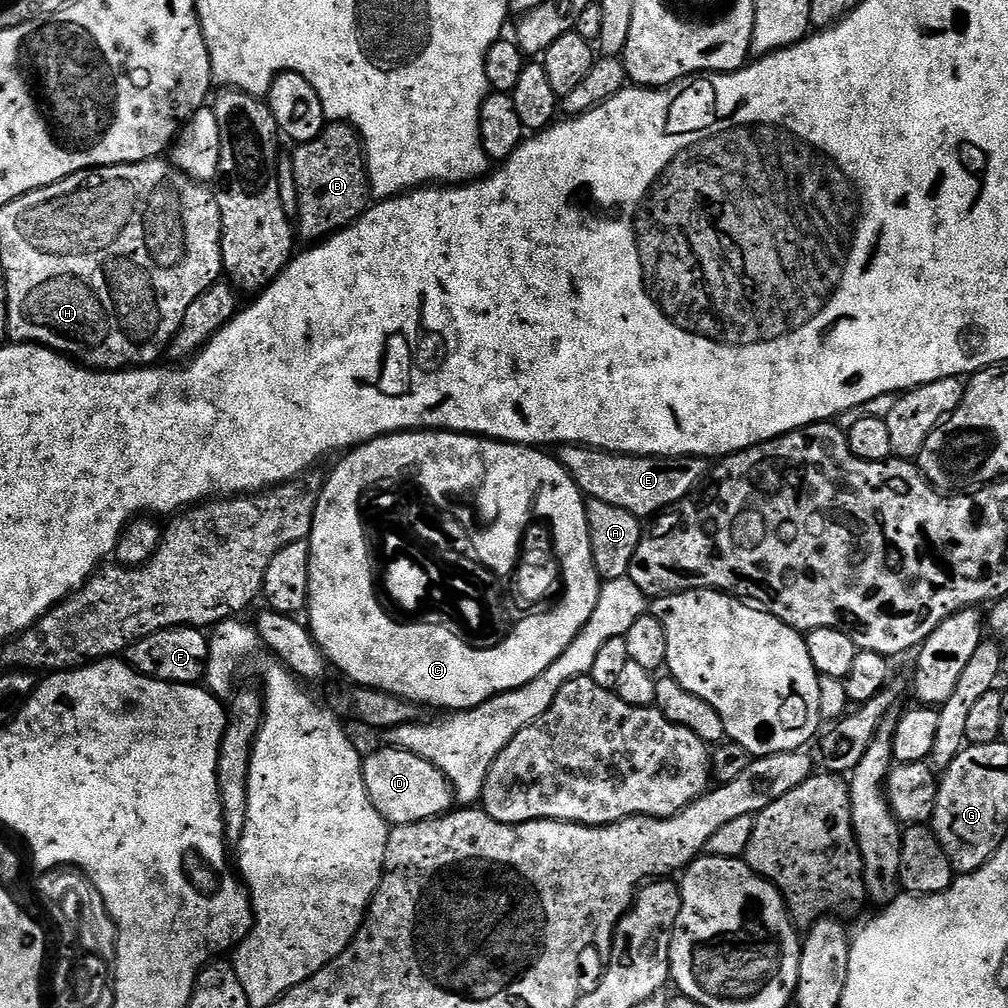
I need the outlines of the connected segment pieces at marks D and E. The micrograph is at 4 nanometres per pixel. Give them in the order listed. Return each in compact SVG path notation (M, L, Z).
M380 746L377 752L363 757L366 790L382 818L389 825L413 824L423 820L433 820L454 808L452 787L448 779L430 762L418 758L401 748Z
M585 444L559 445L558 459L588 500L610 502L610 506L622 506L622 510L630 510L630 514L641 518L655 517L692 495L705 483L710 472L709 461L703 456L624 456L620 452L603 452L601 448L588 448Z

